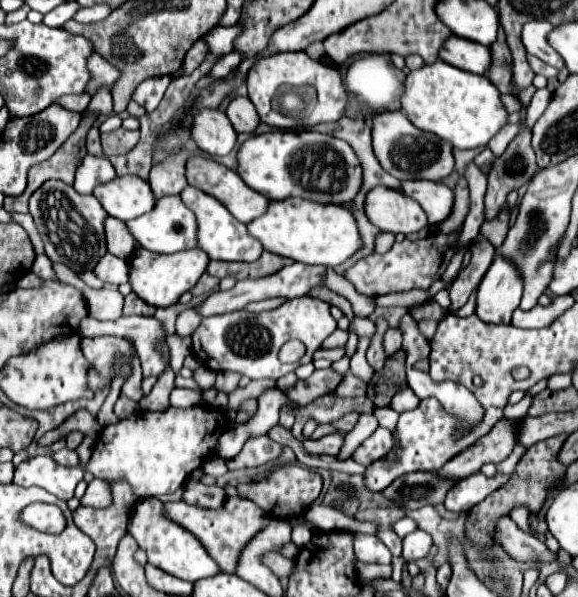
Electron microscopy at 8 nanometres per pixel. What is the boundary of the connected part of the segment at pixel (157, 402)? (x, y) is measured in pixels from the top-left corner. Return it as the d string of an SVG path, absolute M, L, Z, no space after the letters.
M166 364L166 370L160 374L158 382L154 384L152 392L140 400L142 410L152 410L152 412L162 412L164 408L170 406L170 392L174 390L174 372L170 364Z

